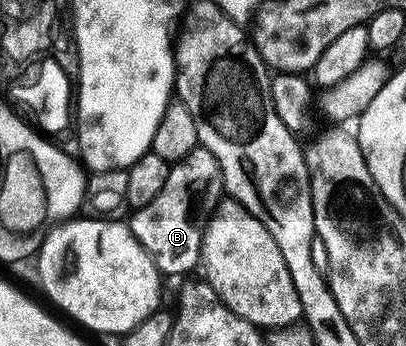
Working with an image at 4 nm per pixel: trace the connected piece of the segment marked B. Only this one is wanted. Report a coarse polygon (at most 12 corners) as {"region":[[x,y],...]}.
{"region":[[196,146],[161,194],[130,213],[160,273],[196,271],[203,199],[224,199],[217,158]]}

